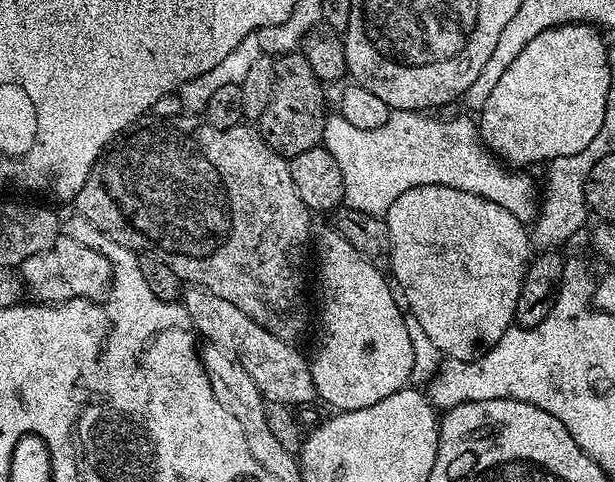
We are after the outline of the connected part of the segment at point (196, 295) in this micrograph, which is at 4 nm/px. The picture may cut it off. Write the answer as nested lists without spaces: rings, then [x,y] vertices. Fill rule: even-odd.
[[[188,288],[183,291],[182,304],[188,313],[191,329],[205,343],[225,350],[236,359],[246,372],[250,372],[250,380],[264,395],[268,402],[281,402],[283,406],[299,408],[307,402],[316,402],[318,395],[312,379],[312,368],[307,357],[303,358],[291,342],[284,342],[278,336],[266,332],[242,308],[234,308],[230,300],[222,300],[222,296],[214,296],[203,288]]]

